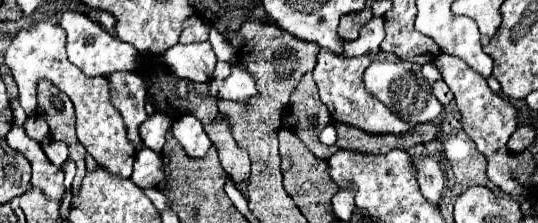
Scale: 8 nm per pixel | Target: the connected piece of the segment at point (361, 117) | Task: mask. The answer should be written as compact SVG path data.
M320 50L318 64L314 68L314 80L320 90L320 100L328 106L332 120L356 126L370 134L402 134L410 130L410 124L394 116L386 104L376 100L370 92L366 92L366 86L362 84L362 72L372 64L370 56L358 56L358 58L342 58L332 54L330 50Z

